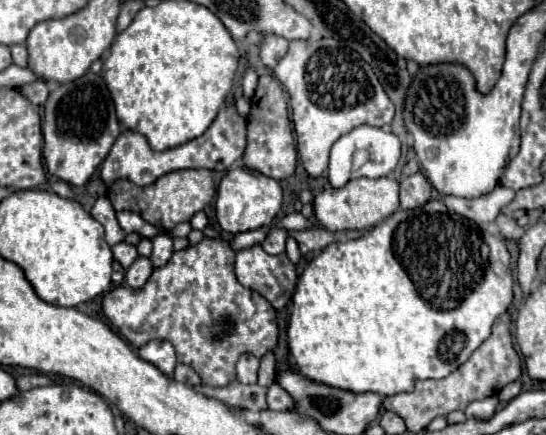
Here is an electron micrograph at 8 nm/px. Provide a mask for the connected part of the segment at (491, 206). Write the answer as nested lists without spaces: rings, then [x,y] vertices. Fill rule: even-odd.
[[[494,189],[482,197],[476,199],[464,199],[464,197],[454,197],[454,195],[446,195],[444,197],[444,205],[448,209],[454,209],[458,215],[482,225],[482,223],[492,223],[498,213],[500,207],[508,205],[514,199],[514,191],[512,189]],[[502,203],[502,205],[500,205]]]

